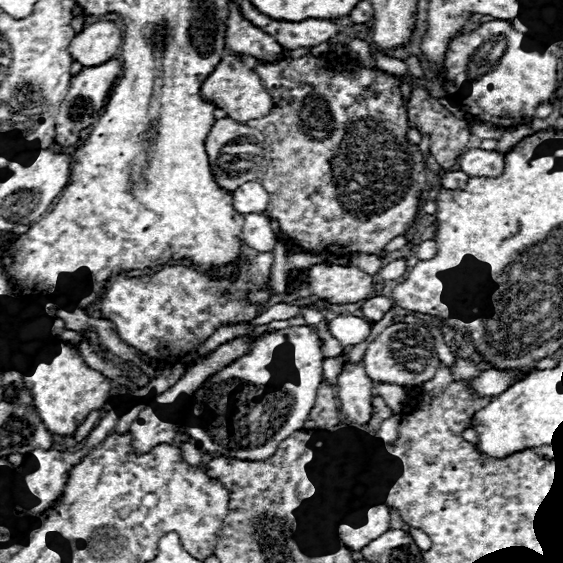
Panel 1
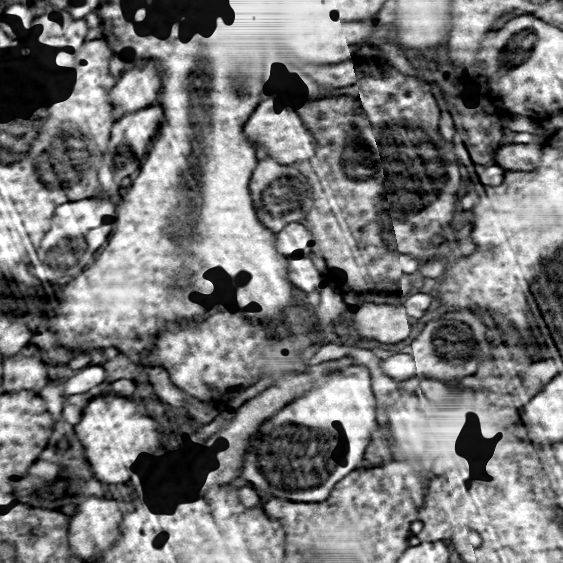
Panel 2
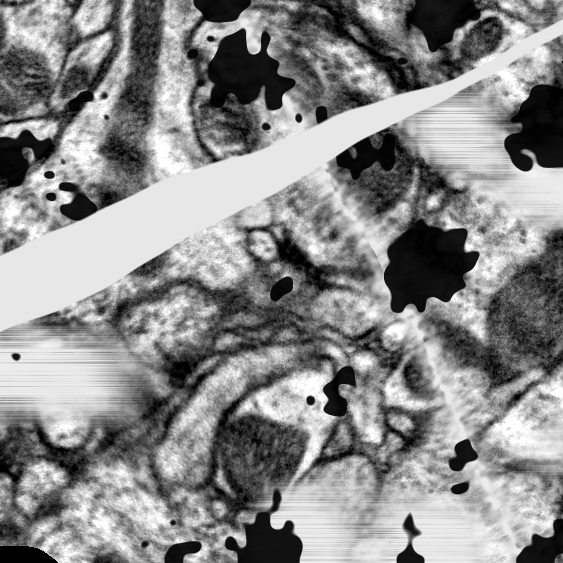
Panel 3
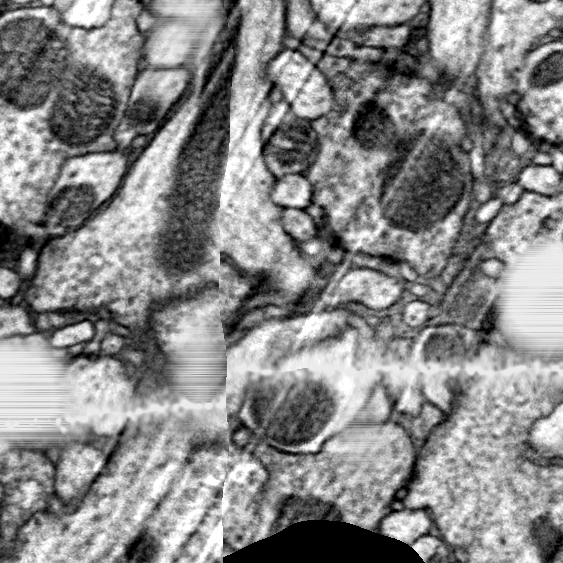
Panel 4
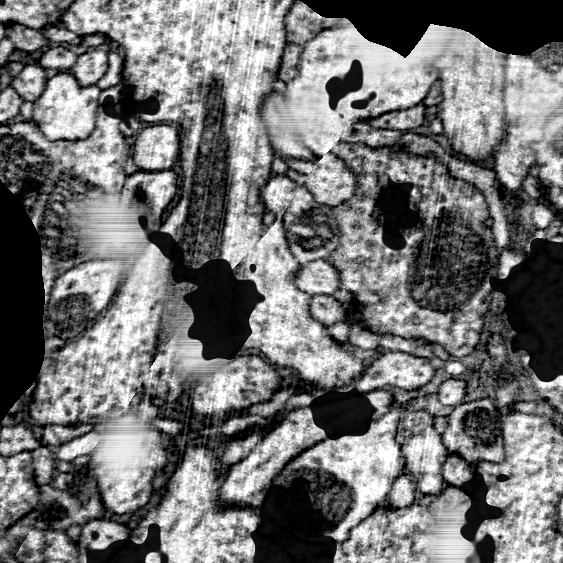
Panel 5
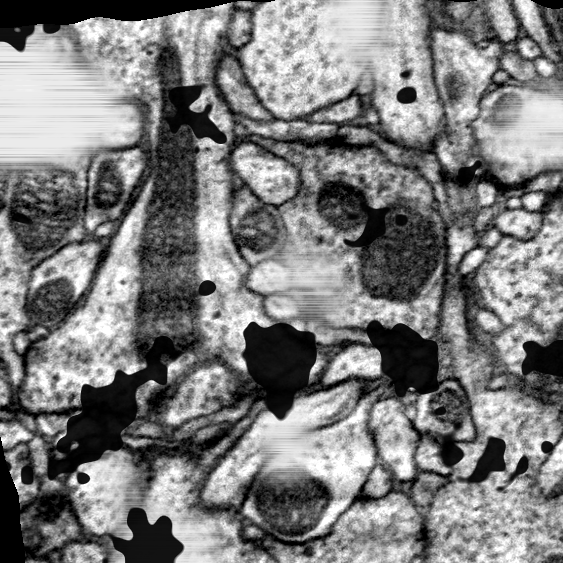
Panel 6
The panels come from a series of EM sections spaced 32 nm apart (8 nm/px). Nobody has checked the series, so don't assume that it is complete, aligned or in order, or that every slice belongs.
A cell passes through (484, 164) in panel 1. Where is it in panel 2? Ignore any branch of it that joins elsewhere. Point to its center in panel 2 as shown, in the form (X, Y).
(511, 157)

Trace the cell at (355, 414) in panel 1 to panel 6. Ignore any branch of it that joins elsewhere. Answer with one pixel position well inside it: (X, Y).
(396, 440)

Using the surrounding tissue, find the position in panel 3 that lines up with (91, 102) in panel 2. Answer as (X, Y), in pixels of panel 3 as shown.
(47, 32)

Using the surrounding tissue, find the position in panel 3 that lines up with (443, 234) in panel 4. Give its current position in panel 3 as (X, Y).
(395, 225)

